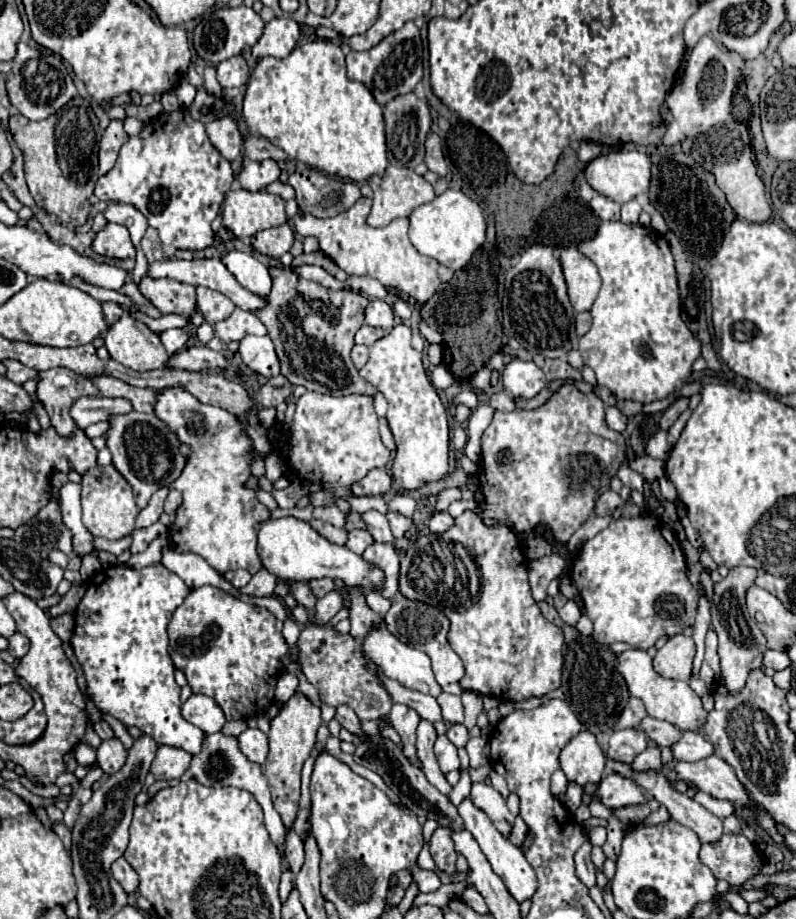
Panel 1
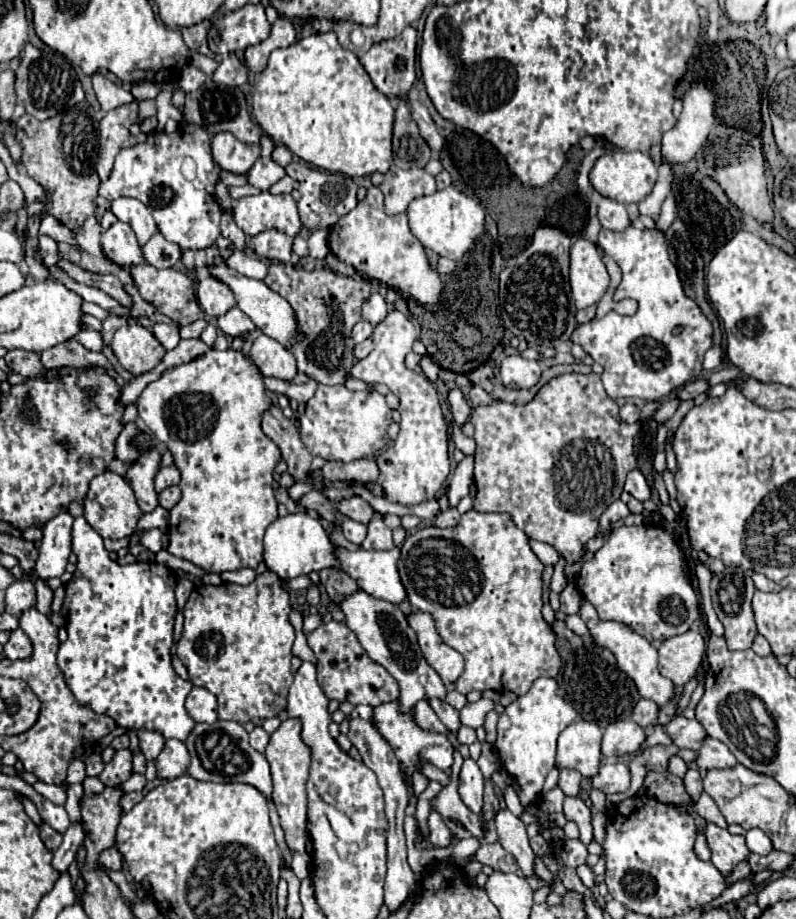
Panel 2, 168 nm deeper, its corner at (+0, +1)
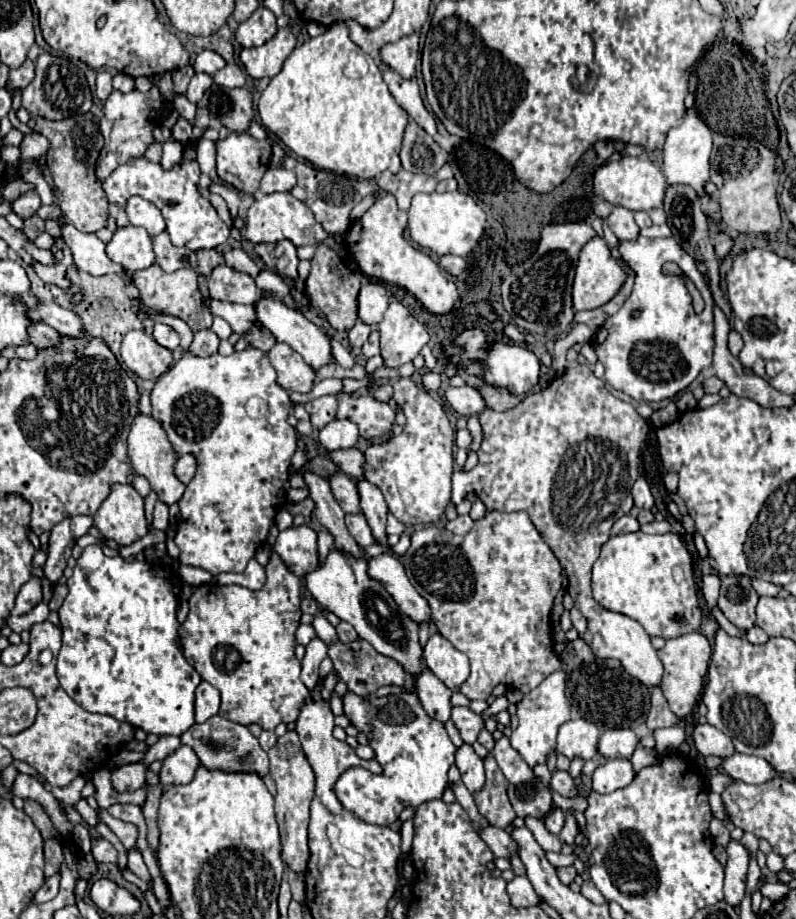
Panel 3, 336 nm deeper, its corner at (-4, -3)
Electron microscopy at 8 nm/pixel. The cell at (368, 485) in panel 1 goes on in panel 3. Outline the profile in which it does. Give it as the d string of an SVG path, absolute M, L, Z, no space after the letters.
M358 448L334 450L334 452L328 452L328 456L330 456L330 460L332 460L344 474L350 474L350 476L354 476L354 478L364 476L364 470L362 470L364 454L362 454Z

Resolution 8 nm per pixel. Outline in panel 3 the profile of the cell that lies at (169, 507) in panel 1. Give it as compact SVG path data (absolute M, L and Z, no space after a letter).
M138 414L134 418L132 430L128 436L128 456L130 456L134 472L144 476L150 482L152 490L158 494L158 500L162 500L164 504L170 506L182 498L186 486L174 476L174 464L176 464L178 454L174 452L170 440L166 436L166 430L162 428L162 424L158 424L158 420L154 420L152 416L144 416L144 414Z

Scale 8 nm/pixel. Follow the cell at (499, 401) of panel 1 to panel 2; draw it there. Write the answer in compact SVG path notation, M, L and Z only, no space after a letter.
M472 386L470 394L468 394L468 400L470 400L472 408L476 408L480 404L492 404L494 402L494 398L484 388L480 388L480 386Z

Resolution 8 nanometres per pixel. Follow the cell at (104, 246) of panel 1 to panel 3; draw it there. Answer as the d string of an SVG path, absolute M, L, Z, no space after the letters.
M126 226L114 232L114 238L106 244L106 254L112 262L120 264L128 272L138 272L154 264L152 238L144 228Z

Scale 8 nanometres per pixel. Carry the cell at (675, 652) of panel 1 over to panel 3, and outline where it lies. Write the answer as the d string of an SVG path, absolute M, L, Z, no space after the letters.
M690 632L678 638L670 638L666 640L666 644L658 650L658 658L662 660L664 666L664 674L660 680L660 688L664 692L664 698L668 700L670 710L684 718L692 712L694 704L698 702L698 696L704 688L704 676L708 672L708 664L710 664L710 642L706 640L706 636L702 632Z

